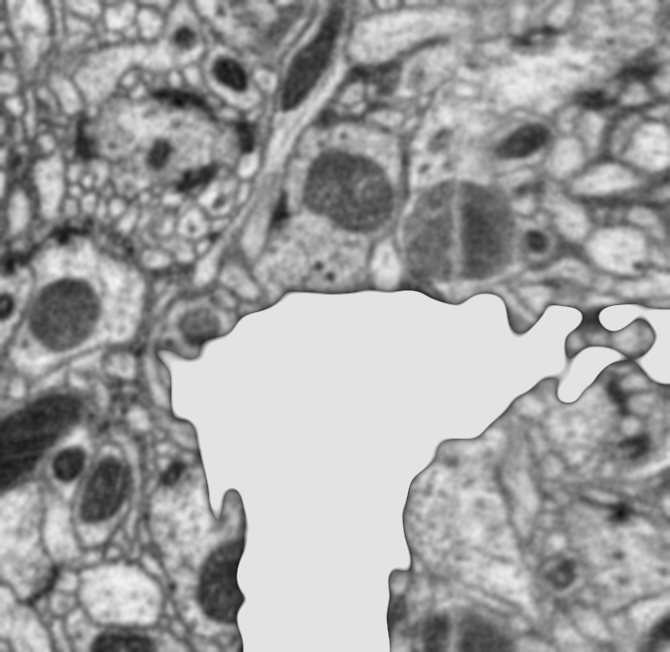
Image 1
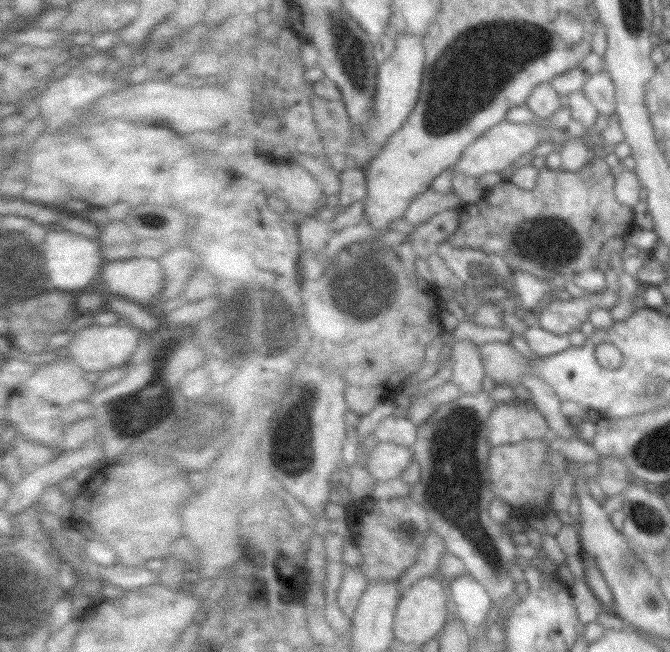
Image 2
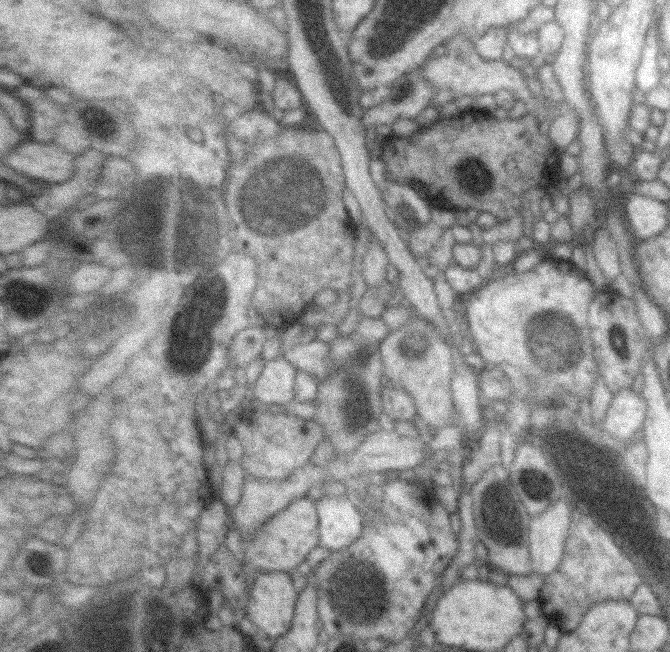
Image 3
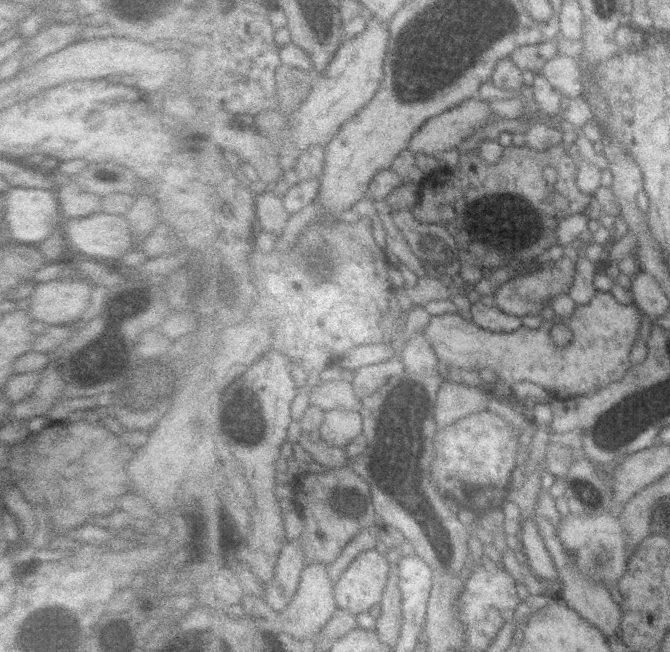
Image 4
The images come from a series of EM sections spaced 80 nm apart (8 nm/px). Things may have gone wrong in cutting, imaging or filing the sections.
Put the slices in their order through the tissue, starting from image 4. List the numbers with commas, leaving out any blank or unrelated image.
4, 2, 3, 1

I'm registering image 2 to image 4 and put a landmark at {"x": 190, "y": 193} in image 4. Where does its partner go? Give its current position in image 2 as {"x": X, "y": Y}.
{"x": 230, "y": 232}

